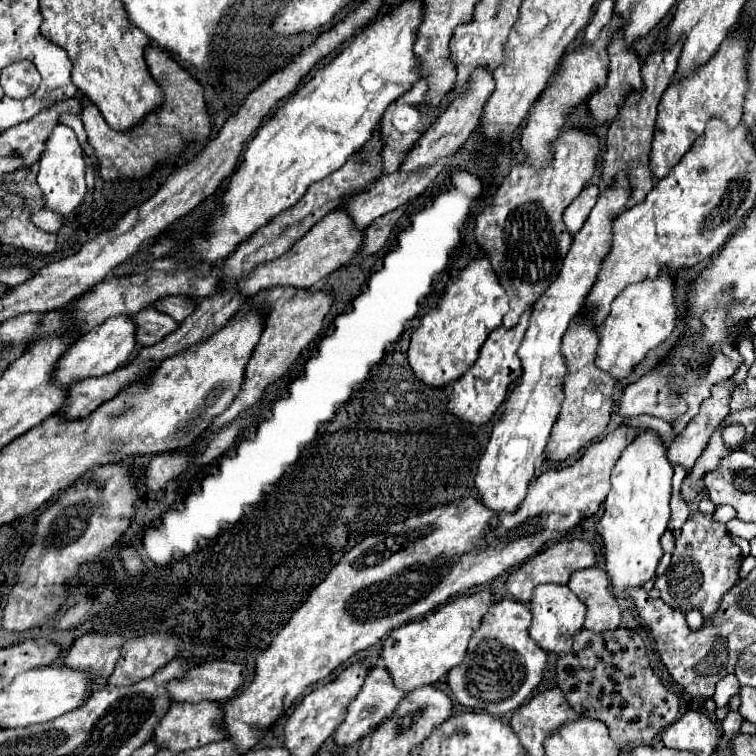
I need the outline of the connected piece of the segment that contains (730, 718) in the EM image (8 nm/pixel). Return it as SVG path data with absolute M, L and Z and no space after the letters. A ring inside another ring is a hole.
M728 711L726 719L722 721L724 735L726 735L726 737L730 737L730 739L734 739L734 737L740 733L740 727L742 727L742 723L744 723L744 719L742 719L742 715L740 715L738 711Z

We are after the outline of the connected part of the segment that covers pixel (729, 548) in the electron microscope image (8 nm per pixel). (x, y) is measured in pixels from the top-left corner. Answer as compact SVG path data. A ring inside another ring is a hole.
M694 513L684 525L682 533L676 539L676 549L672 553L672 565L660 575L654 583L654 589L660 591L660 599L678 611L688 613L690 609L698 609L704 619L710 619L718 607L722 597L730 587L738 583L738 569L742 565L742 551L728 537L728 529L722 523L716 523L712 515Z

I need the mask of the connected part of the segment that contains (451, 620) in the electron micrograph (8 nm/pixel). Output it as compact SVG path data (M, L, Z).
M480 591L474 595L462 595L452 603L438 607L436 611L428 613L420 621L410 621L394 631L390 631L388 639L384 641L382 661L384 667L390 671L396 687L404 691L412 691L416 687L436 683L442 675L446 675L452 667L464 661L470 637L482 625L490 605L494 603L490 591Z

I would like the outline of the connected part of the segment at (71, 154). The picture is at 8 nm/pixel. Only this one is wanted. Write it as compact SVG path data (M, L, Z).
M58 125L50 139L46 141L46 151L40 159L40 171L38 171L38 187L44 195L44 209L54 211L58 215L70 215L84 199L86 195L86 163L82 157L82 147L78 145L76 133L66 127Z

